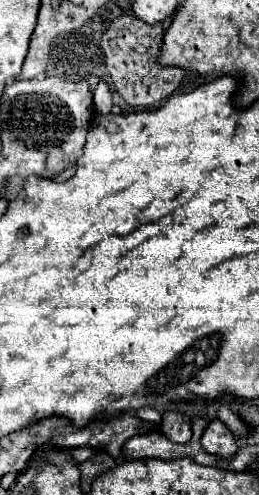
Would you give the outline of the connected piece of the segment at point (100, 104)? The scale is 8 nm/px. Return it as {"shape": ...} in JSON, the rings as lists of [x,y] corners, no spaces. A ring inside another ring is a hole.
{"shape":[[[101,80],[95,88],[95,108],[101,114],[109,114],[111,106],[113,106],[113,88],[109,82]]]}

